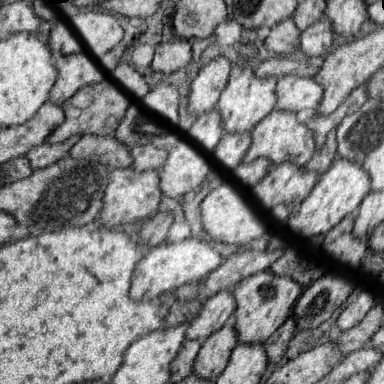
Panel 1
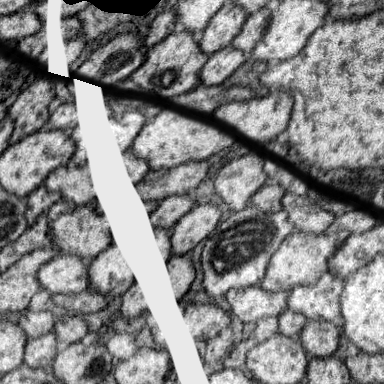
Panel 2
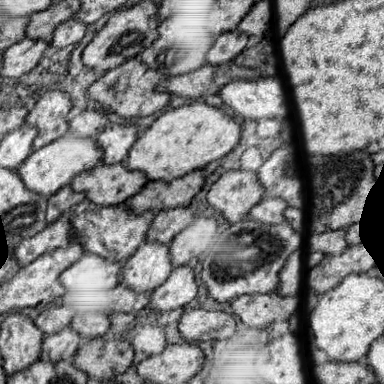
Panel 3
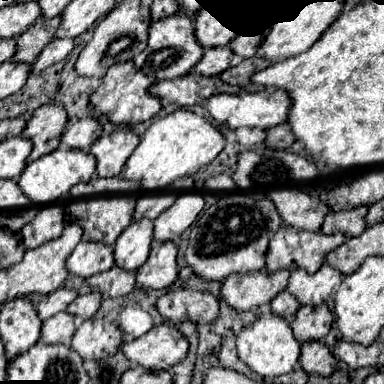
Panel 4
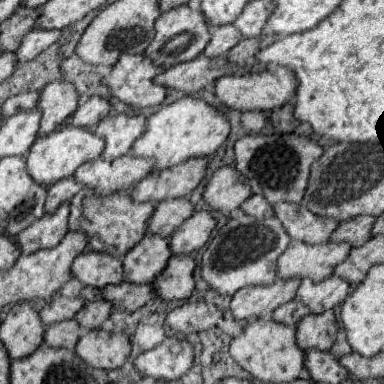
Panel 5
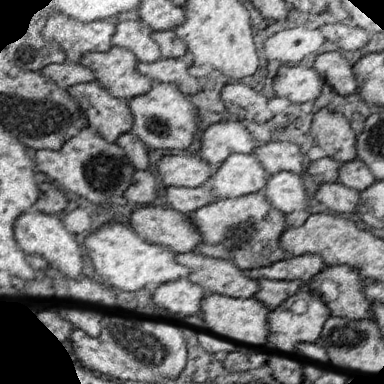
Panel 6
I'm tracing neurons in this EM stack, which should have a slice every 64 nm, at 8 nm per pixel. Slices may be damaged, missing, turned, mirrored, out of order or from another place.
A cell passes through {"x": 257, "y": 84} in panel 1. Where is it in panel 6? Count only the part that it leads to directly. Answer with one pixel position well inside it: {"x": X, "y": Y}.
{"x": 238, "y": 175}

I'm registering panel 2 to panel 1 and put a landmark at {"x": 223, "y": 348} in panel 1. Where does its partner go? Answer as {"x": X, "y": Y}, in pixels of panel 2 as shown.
{"x": 207, "y": 37}

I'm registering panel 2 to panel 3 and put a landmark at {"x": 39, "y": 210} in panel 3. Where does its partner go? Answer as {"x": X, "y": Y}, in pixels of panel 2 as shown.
{"x": 20, "y": 207}

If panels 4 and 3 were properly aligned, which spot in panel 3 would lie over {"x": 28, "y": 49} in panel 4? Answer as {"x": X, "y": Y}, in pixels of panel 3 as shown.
{"x": 33, "y": 31}

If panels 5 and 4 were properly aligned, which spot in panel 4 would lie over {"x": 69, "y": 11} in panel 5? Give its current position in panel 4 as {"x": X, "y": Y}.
{"x": 73, "y": 22}

